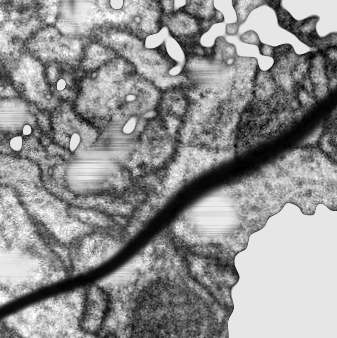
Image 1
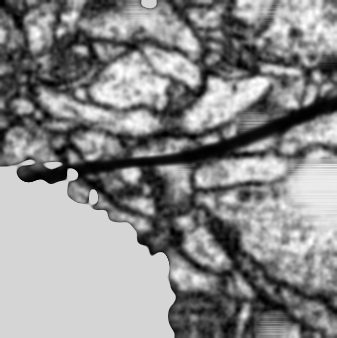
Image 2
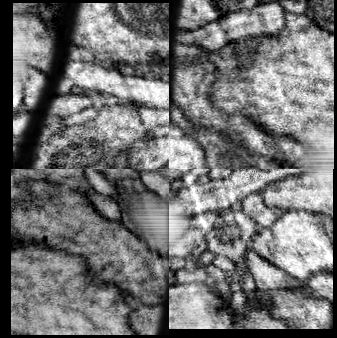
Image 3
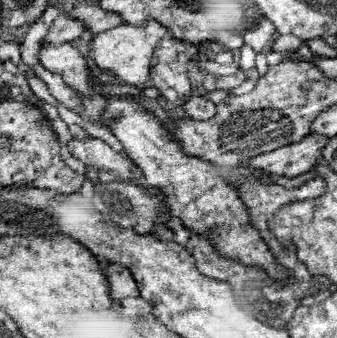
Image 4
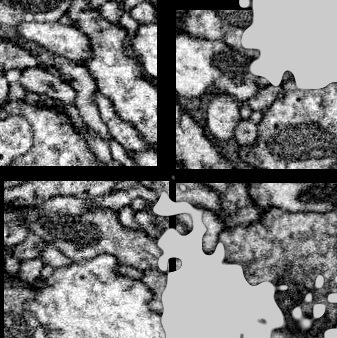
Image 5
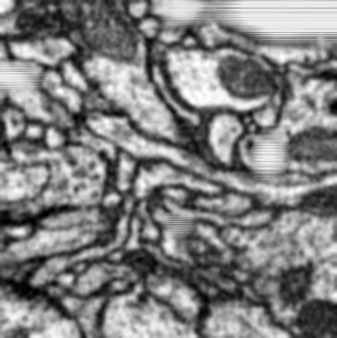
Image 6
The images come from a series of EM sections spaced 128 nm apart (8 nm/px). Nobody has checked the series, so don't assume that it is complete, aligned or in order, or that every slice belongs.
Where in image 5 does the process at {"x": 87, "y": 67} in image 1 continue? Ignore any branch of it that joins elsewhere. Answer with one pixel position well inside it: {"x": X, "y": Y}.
{"x": 145, "y": 13}

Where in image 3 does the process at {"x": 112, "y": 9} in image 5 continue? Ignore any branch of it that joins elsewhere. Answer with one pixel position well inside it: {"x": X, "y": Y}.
{"x": 232, "y": 233}

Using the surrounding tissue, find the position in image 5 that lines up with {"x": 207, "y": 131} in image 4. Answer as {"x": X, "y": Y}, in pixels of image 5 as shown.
{"x": 247, "y": 144}

